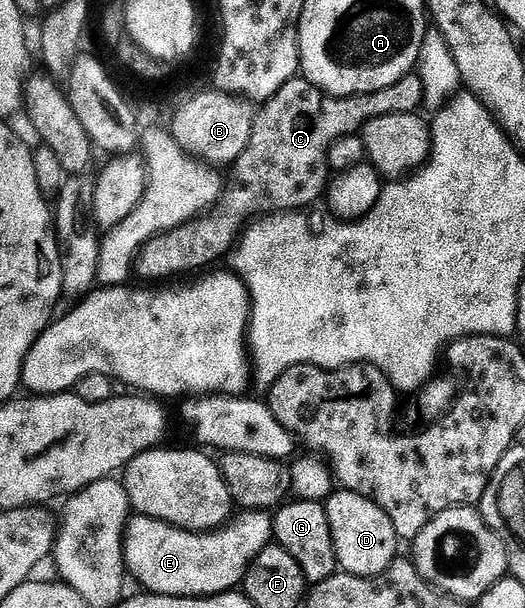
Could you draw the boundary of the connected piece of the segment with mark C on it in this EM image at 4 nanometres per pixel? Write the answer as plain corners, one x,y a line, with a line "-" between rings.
415,73
401,77
401,81
383,91
353,95
349,99
326,95
308,79
290,79
277,89
273,98
258,108
249,145
245,145
245,153
230,164
231,180
228,183
226,180
217,207
227,227
223,227
221,220
214,219
214,214
204,213
182,227
157,236
140,251
137,275
143,279
171,279
175,271
195,271
198,267
207,267
227,250
227,254
232,250
239,235
239,222
246,215
266,217
318,204
315,202
324,198
329,186
327,150
332,143
336,143
342,135
358,132
370,119
381,115
409,115
423,106
423,83

